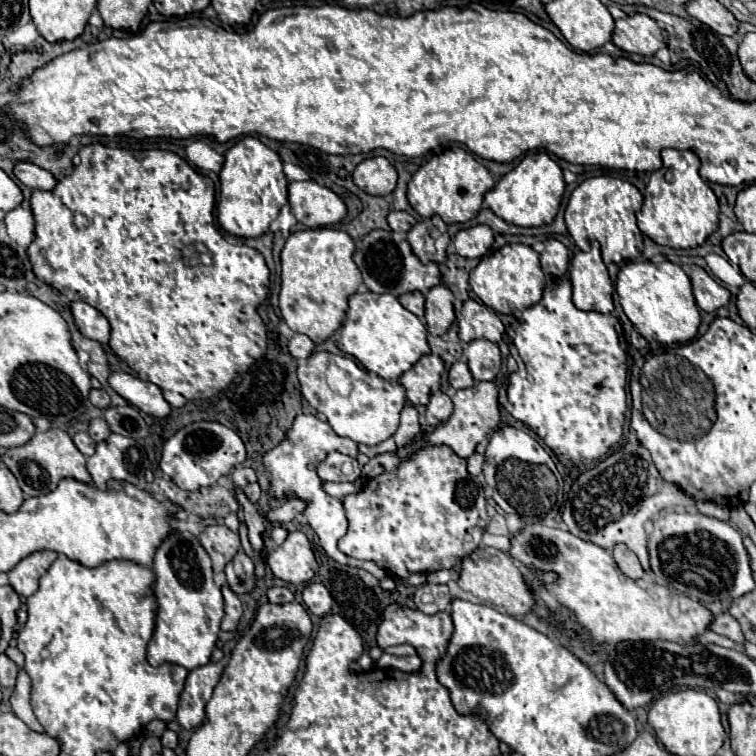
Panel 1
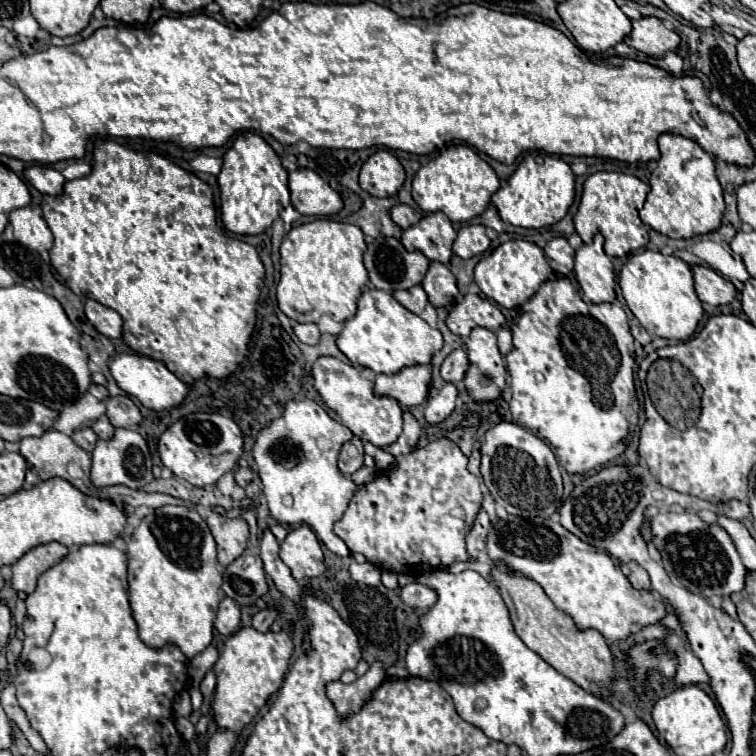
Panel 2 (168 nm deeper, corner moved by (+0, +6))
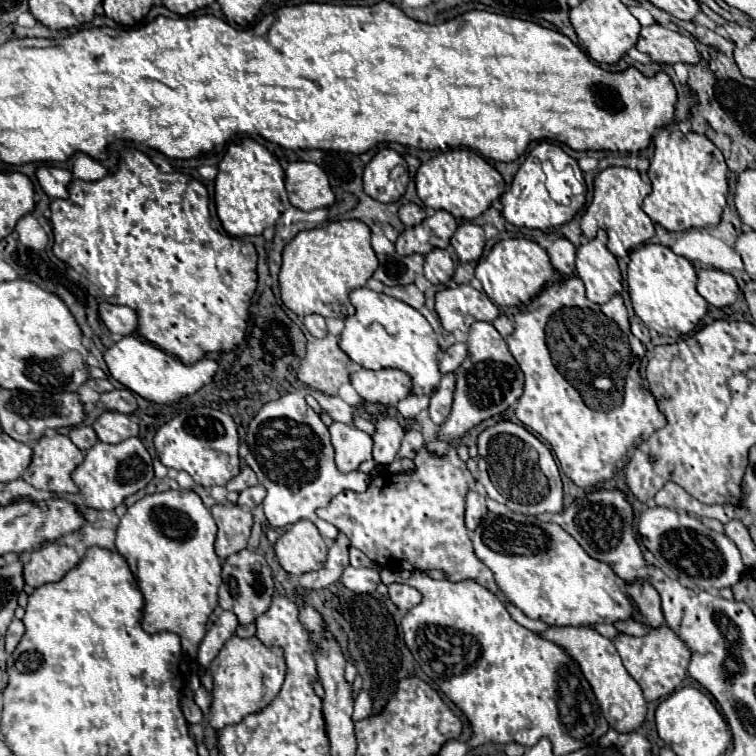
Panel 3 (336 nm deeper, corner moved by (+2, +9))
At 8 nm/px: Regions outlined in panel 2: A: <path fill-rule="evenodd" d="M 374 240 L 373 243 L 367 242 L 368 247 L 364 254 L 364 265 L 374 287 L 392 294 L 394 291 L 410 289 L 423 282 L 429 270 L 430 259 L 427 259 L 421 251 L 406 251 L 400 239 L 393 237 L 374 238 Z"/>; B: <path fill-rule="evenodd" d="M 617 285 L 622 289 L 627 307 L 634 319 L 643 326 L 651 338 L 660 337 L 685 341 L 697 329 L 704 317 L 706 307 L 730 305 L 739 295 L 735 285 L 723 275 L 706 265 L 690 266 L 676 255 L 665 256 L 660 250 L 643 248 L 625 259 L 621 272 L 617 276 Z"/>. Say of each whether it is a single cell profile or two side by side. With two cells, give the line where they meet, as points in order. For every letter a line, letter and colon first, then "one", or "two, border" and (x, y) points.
A: one
B: two, border (692, 266), (693, 288), (696, 296), (705, 305)

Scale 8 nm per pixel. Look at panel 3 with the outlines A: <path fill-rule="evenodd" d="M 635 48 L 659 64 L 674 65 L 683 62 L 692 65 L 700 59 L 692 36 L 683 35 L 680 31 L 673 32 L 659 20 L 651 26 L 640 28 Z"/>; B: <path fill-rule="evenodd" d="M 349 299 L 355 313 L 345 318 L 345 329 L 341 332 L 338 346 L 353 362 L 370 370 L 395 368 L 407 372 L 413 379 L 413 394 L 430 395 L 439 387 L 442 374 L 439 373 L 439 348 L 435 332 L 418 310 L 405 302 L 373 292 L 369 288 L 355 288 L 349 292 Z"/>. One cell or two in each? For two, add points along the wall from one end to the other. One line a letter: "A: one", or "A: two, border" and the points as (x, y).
A: one
B: one

